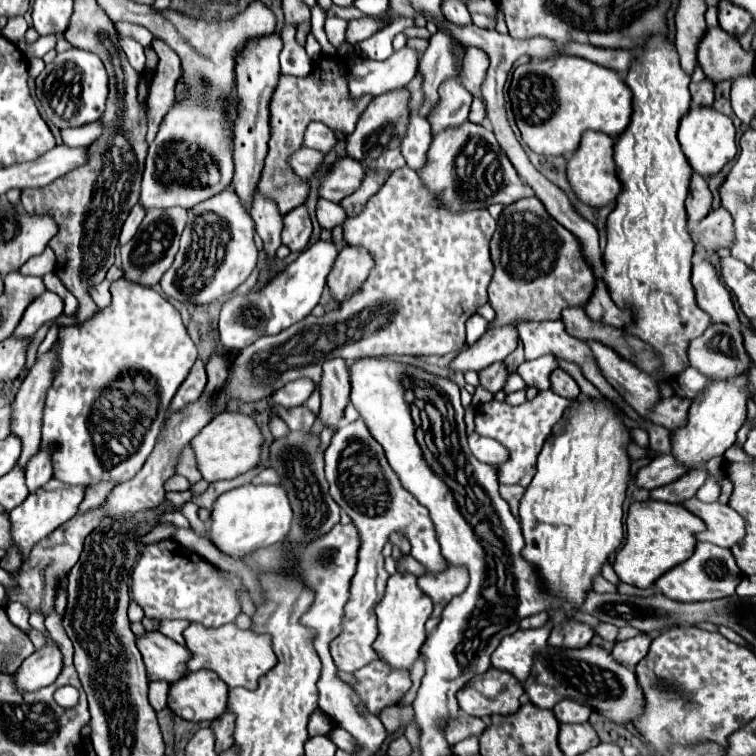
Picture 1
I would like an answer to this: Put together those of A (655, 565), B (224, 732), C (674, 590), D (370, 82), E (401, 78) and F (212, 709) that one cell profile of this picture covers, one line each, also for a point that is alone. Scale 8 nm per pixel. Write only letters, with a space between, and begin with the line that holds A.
A
B
C
D E
F

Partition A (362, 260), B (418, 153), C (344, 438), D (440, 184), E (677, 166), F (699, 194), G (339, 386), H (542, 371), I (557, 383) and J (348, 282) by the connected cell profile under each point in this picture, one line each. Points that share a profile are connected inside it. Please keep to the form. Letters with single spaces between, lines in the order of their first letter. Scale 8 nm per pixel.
A J
B
C
D
E
F
G
H
I

